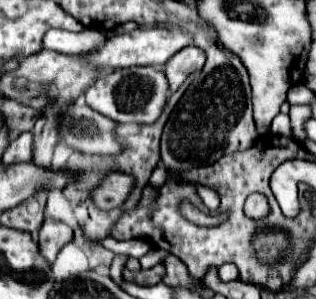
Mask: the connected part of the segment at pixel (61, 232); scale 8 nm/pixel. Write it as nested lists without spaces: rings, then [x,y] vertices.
[[[45,218],[39,232],[37,232],[37,242],[41,246],[41,254],[53,262],[57,252],[73,238],[73,230],[61,222],[61,220],[53,220],[53,218]]]

